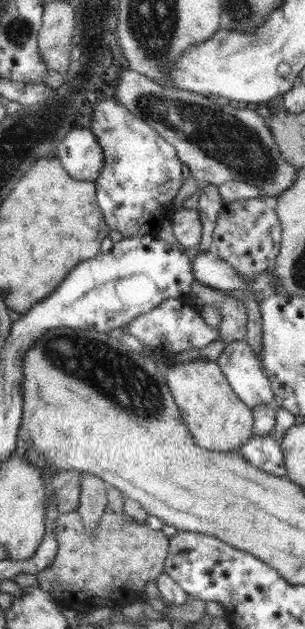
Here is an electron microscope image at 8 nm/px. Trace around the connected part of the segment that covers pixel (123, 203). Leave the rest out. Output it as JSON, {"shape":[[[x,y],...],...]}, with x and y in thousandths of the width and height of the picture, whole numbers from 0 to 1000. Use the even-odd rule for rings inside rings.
{"shape":[[[374,154],[318,161],[305,170],[298,210],[341,242],[341,262],[315,293],[315,320],[361,366],[397,369],[400,378],[449,372],[518,375],[534,355],[561,348],[564,318],[600,293],[600,259],[577,246],[577,235],[561,232],[498,200],[469,194],[449,183],[430,181]]]}

